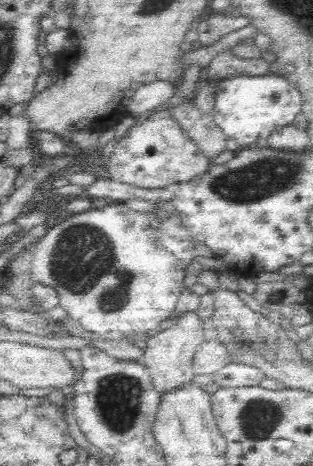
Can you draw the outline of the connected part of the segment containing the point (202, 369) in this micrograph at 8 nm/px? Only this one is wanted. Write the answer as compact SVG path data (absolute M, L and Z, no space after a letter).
M218 340L203 341L193 357L195 375L214 375L230 363L228 351Z

